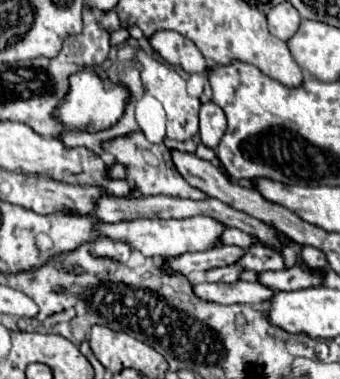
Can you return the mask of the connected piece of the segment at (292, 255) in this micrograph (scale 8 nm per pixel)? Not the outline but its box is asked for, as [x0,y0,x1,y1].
[281,241,302,268]

